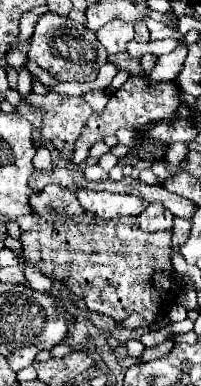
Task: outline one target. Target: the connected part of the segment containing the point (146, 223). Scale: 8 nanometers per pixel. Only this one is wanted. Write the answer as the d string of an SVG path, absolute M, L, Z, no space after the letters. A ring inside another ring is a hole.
M149 204L149 206L137 216L137 222L139 222L141 230L145 230L145 232L171 230L171 228L173 228L173 214L169 214L169 210L165 210L165 206Z

